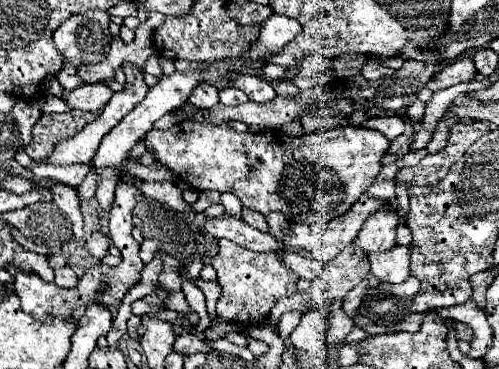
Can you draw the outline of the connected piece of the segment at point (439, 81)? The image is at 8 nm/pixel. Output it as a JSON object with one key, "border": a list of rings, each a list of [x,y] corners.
{"border":[[[458,58],[450,64],[444,66],[444,70],[440,70],[438,74],[434,74],[434,78],[426,84],[432,92],[460,84],[460,82],[472,82],[476,80],[480,74],[476,74],[476,66],[472,66],[472,58]]]}

